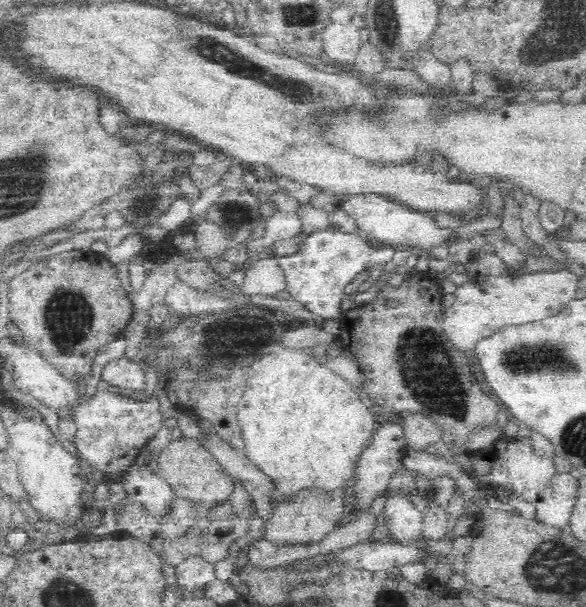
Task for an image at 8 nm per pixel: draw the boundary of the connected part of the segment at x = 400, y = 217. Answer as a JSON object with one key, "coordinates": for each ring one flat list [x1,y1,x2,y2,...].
{"coordinates":[[356,194,353,195,352,198,344,201,343,205,341,206,348,215,354,217,356,220,356,224,358,224,358,228,362,230,362,232,366,232,368,234,368,238,372,243,376,243,377,245,390,245,390,246,397,246,397,245,407,245,408,247,420,249,422,251,427,252,423,254,419,258,418,266,416,267,417,271,428,271,429,269,429,259,430,259,430,252,439,245,450,244,454,241,450,242,450,239,458,239,454,238,451,235,451,230,448,228,440,228,437,225,435,220,432,218,428,218,428,216,424,216,424,212,420,211,412,211,410,208,403,206,401,203,397,203,391,201,390,199,386,198,386,196,378,196,378,194]]}

